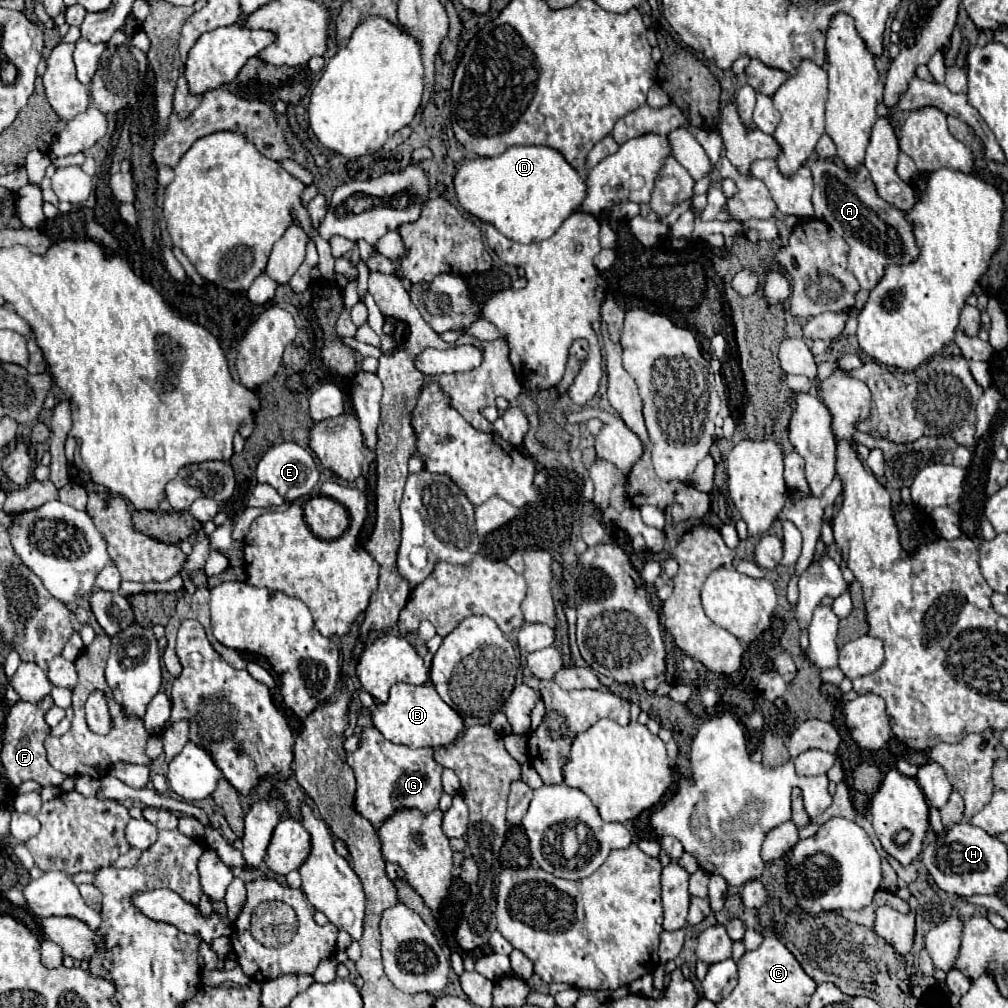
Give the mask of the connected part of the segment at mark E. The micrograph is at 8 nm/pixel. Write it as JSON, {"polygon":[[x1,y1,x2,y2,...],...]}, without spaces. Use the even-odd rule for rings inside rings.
{"polygon":[[281,442,281,444,271,446,263,454,263,458,259,460,259,466,257,466,257,480,263,482,263,484,273,486,289,502,299,500,303,496,309,496,309,492,315,488,315,484,319,480,319,474,321,472,315,464,313,456,295,442]]}

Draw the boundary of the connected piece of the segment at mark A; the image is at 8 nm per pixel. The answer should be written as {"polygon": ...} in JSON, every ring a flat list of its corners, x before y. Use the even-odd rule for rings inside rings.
{"polygon":[[809,158,805,166,809,166,815,180,815,190,813,190,815,216,825,220,849,244,851,248,849,268,859,280,861,288,873,290,877,282,883,278,885,266,889,264,903,266,917,260,921,248,913,238,913,226,909,226,909,220,905,218,903,210,889,206,889,202,885,202,877,194,877,188,869,178,869,170,865,170,863,164,857,166,853,174,849,174,849,170,845,170,845,166,835,160]]}

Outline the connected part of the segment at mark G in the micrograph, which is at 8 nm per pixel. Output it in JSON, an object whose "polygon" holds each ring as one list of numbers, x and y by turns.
{"polygon":[[365,726,361,730,361,744,353,754,347,754,347,762,357,780,353,808,375,828,381,828,387,818,403,808,417,808,421,814,431,814,439,808,443,766,435,762,433,748,413,750,399,746,385,740,375,726]]}

